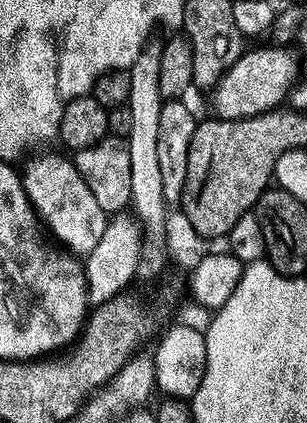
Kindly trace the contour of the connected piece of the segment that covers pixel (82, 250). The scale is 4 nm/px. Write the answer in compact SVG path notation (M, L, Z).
M52 150L41 151L44 152L41 156L23 161L25 164L24 168L22 167L22 183L25 194L28 196L29 203L42 217L43 223L49 229L52 227L56 231L55 239L71 255L77 258L87 257L102 239L110 219L109 213L104 212L102 206L98 206L94 194L90 194L90 186L86 186L75 163L69 157L67 160L56 152L48 151Z

